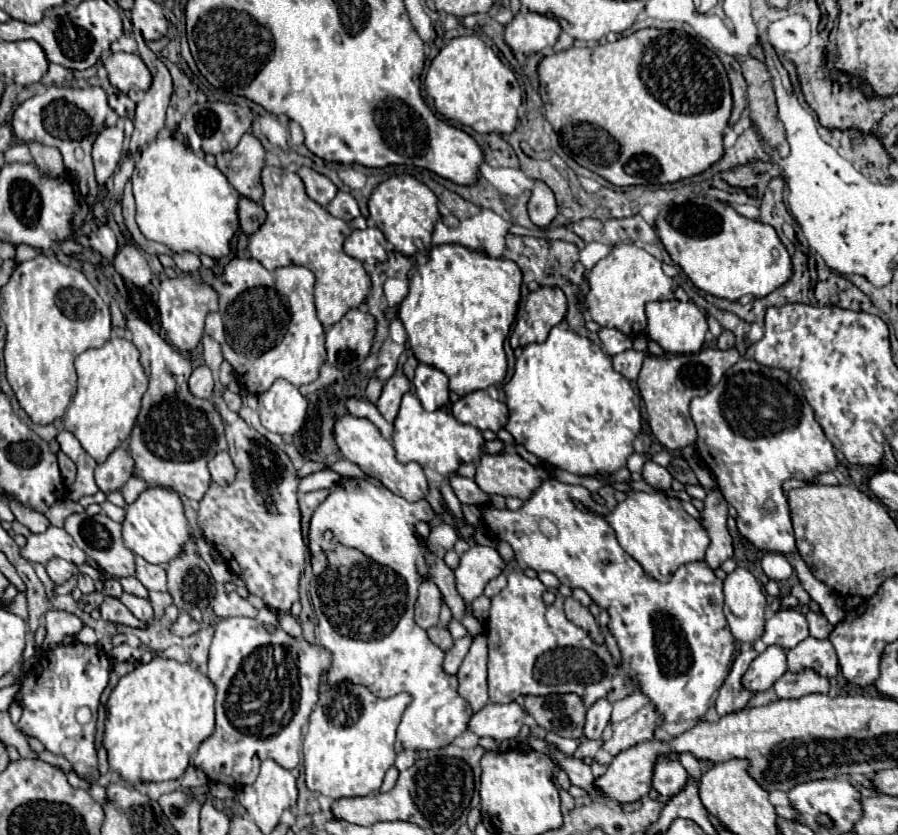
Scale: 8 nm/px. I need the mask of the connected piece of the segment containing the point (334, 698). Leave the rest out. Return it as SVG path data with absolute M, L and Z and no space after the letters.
M357 684L325 688L311 714L311 722L303 740L305 780L307 780L309 790L319 792L327 798L353 798L353 796L367 796L367 794L377 792L383 782L385 772L393 766L395 730L401 722L401 716L409 700L411 700L409 694L397 694L393 698L377 698L365 686L357 686Z

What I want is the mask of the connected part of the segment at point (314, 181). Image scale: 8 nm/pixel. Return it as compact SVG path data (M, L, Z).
M301 166L297 170L299 178L303 180L305 184L305 190L307 190L307 196L311 200L315 200L317 204L321 204L323 208L333 200L333 196L337 194L337 186L323 174L315 172L313 168L307 168L307 166Z

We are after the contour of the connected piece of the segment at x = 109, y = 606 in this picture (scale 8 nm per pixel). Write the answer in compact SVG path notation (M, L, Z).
M107 598L101 604L101 618L113 624L125 624L125 626L133 626L133 628L147 628L147 622L137 620L123 602L119 602L117 598Z

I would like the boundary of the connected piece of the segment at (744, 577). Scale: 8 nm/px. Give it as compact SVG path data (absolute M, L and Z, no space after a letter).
M735 568L733 574L725 578L725 616L731 628L731 634L745 644L755 644L763 636L765 628L765 606L767 596L763 592L763 586L753 578L753 574L745 568Z

